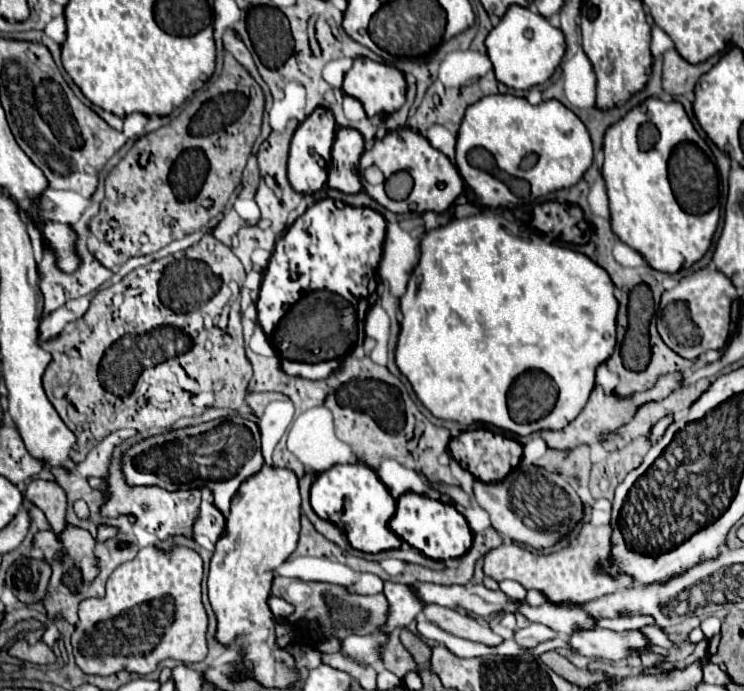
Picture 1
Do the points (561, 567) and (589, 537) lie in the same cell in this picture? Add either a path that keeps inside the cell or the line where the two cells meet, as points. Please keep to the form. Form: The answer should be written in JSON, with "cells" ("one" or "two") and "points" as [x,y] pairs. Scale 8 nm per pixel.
{"cells":"one","points":[[585,562]]}

